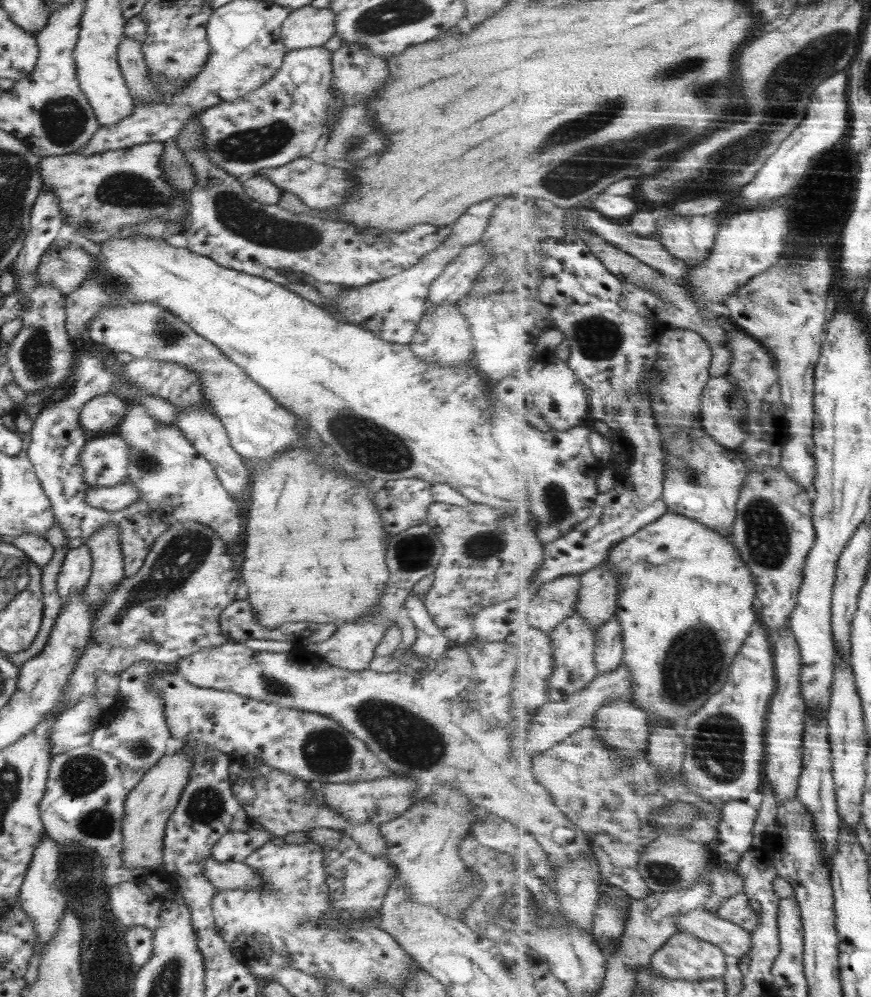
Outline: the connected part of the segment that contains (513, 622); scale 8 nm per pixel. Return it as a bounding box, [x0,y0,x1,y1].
[473,237,669,647]

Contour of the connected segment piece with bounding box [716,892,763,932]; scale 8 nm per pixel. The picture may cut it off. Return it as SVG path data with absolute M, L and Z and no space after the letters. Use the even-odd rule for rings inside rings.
M745 892L735 894L728 898L725 905L720 907L716 913L753 932L757 926L760 926L763 911L754 911L750 906L750 899L752 898Z

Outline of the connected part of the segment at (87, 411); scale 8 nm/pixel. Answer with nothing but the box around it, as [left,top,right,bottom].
[80,393,128,437]

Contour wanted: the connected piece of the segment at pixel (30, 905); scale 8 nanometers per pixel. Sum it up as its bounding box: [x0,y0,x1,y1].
[18,834,66,958]

